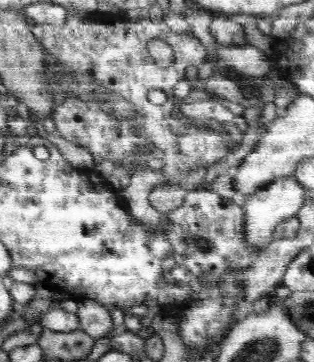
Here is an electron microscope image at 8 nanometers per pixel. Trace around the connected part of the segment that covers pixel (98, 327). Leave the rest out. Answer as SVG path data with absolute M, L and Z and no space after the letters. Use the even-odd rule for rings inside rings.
M90 298L79 300L78 304L77 316L81 331L96 340L112 331L112 318L106 307Z

